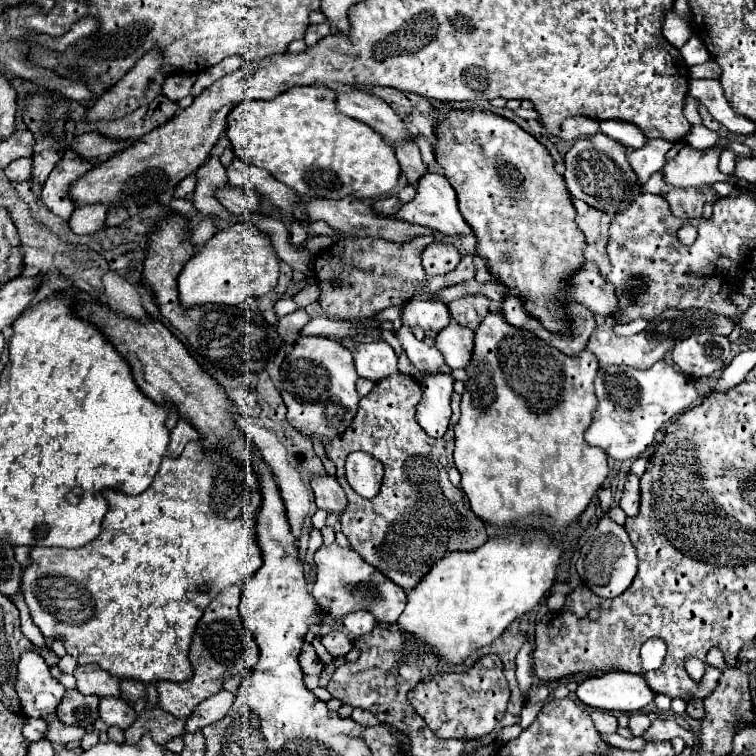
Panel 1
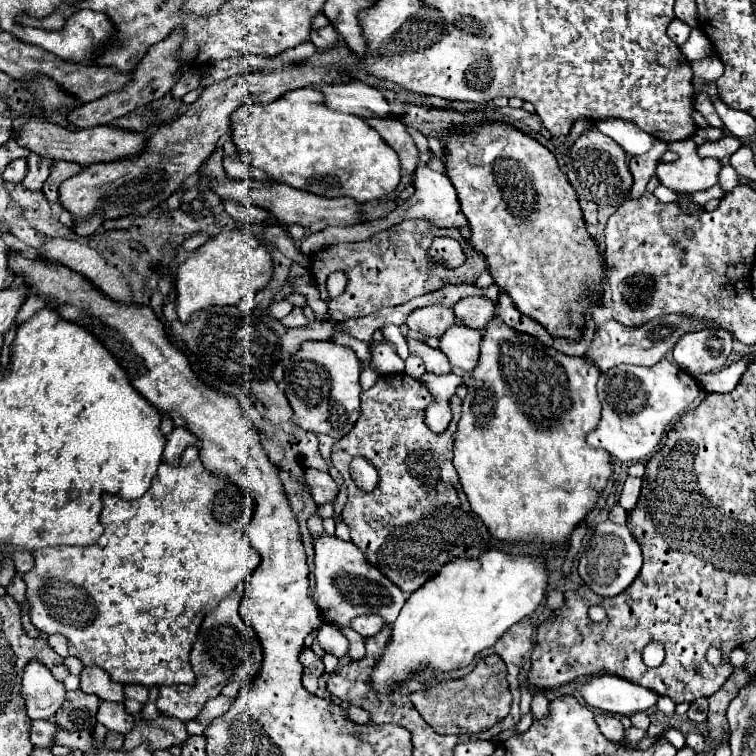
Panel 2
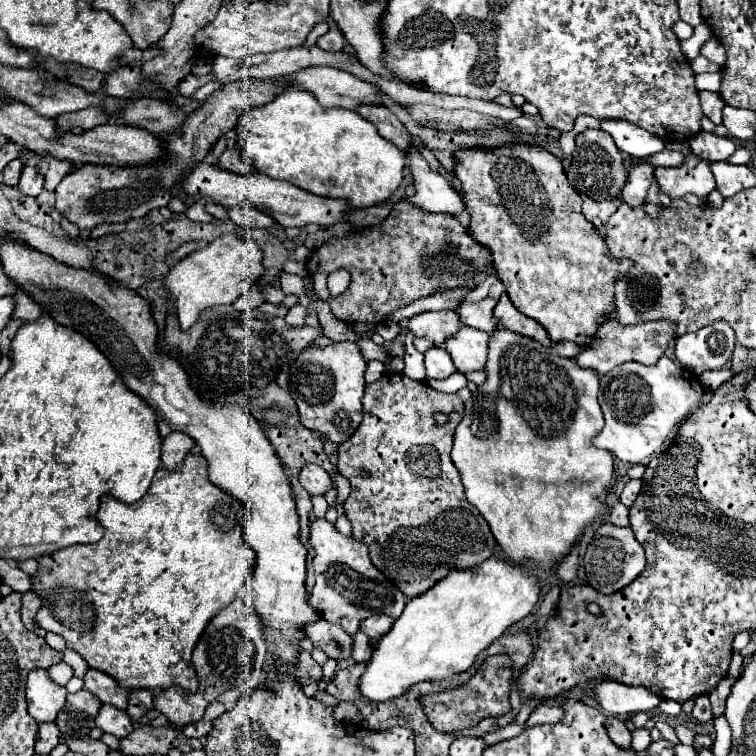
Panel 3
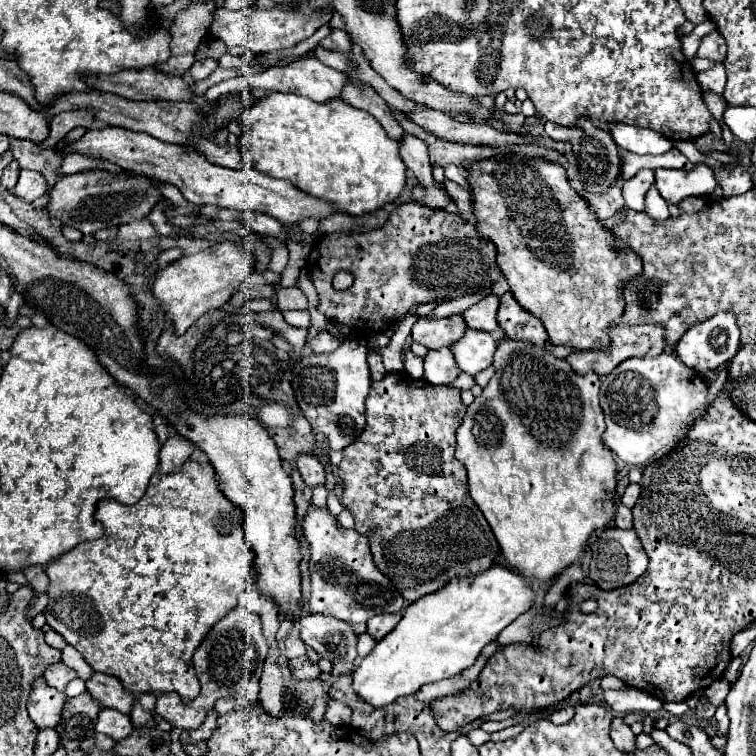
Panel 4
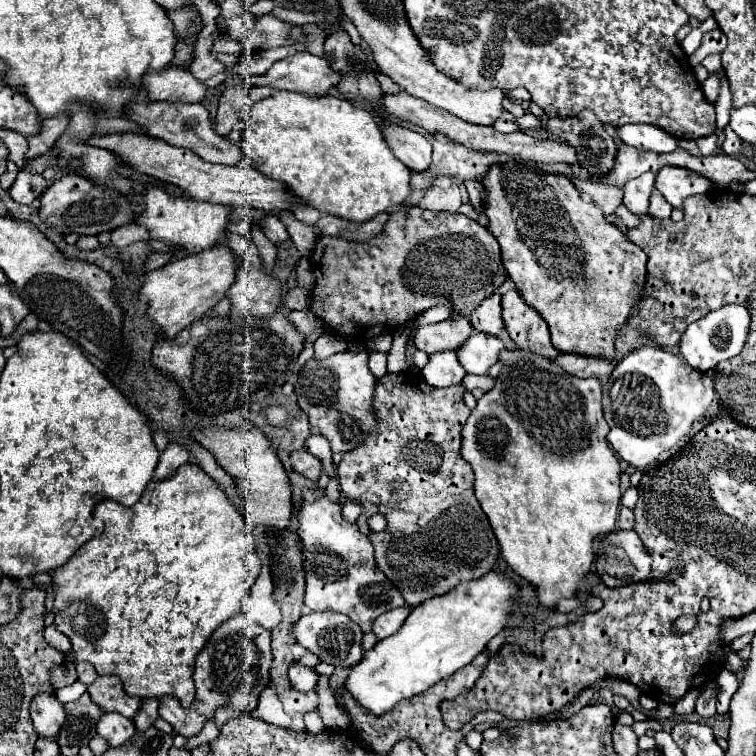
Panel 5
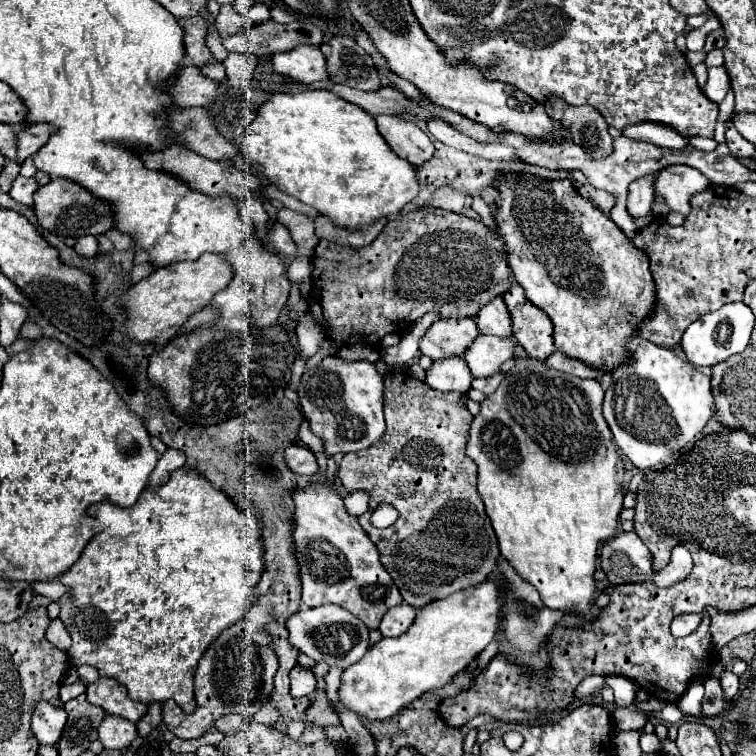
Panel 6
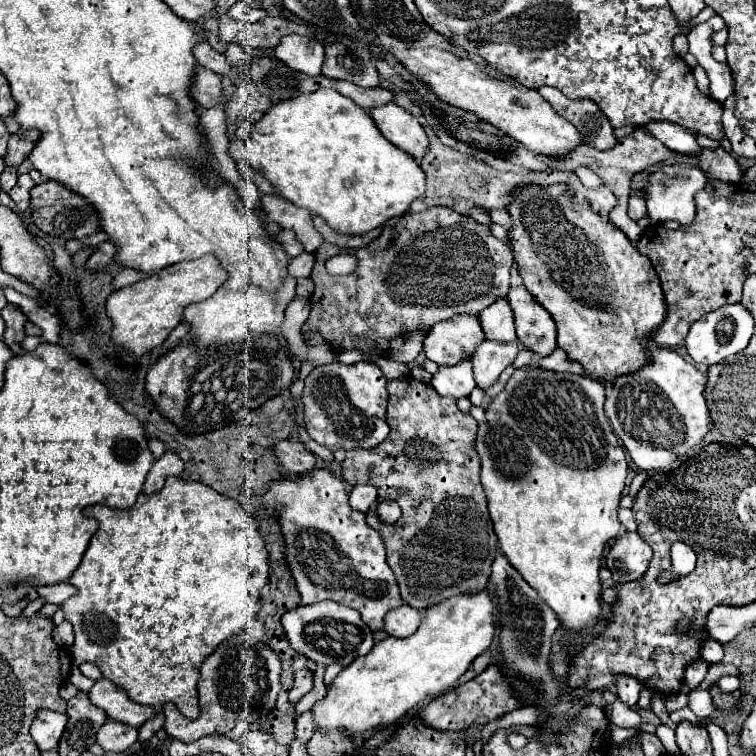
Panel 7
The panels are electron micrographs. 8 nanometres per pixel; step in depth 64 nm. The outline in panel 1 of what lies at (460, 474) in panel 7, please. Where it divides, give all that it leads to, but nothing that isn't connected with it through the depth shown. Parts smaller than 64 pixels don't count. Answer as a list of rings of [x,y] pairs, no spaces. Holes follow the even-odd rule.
[[[400,372],[390,374],[388,378],[374,384],[372,392],[364,398],[360,398],[356,418],[348,426],[344,434],[338,438],[332,438],[324,444],[326,456],[336,464],[336,480],[344,488],[348,496],[348,512],[342,514],[342,532],[346,534],[352,550],[356,550],[368,564],[384,572],[390,580],[394,580],[404,590],[412,590],[424,574],[432,568],[432,564],[452,550],[476,550],[488,540],[486,524],[470,510],[468,498],[460,486],[460,472],[454,466],[452,450],[454,450],[454,424],[460,418],[461,395],[452,394],[452,416],[450,426],[444,438],[436,440],[430,438],[414,420],[416,404],[422,398],[422,388],[416,384],[414,378],[404,376]],[[364,450],[372,456],[376,456],[380,462],[384,462],[384,482],[380,488],[380,494],[372,500],[364,500],[362,496],[356,496],[352,488],[348,488],[346,476],[344,476],[344,462],[350,452]]]

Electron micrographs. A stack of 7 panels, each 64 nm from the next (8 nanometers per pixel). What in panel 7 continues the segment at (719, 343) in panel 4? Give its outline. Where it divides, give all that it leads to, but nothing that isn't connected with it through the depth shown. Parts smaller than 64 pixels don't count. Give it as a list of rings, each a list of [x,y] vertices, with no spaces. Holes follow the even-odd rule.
[[[740,302],[738,304],[726,304],[726,306],[706,314],[706,316],[702,316],[700,320],[696,320],[690,326],[690,332],[684,340],[684,346],[686,346],[686,350],[694,362],[712,366],[712,364],[718,364],[732,354],[742,352],[748,346],[752,332],[754,332],[754,318],[748,312],[748,308],[744,308]]]

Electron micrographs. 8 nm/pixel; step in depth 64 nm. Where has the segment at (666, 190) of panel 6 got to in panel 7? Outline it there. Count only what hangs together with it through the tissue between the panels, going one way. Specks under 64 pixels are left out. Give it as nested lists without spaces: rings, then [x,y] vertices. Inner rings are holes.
[[[666,164],[660,166],[656,174],[650,174],[650,178],[646,180],[646,194],[648,194],[648,216],[652,220],[652,224],[664,224],[668,220],[676,220],[682,226],[690,224],[696,216],[696,204],[694,204],[694,194],[698,190],[704,188],[704,184],[708,182],[706,174],[692,164]]]

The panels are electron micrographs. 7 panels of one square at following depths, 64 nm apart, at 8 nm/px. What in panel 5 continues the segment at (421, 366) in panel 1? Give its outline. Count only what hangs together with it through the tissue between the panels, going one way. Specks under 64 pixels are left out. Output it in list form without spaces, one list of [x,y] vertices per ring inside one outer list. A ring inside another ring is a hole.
[[[436,352],[430,356],[428,364],[420,370],[422,378],[436,388],[446,388],[460,384],[462,378],[466,376],[464,368],[460,368],[460,362],[456,360],[456,352]]]

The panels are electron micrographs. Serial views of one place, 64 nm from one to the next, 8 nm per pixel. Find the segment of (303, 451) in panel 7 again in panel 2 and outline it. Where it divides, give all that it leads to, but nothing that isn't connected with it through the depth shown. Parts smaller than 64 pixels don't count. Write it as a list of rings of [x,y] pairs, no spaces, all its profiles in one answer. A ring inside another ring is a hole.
[[[306,470],[306,484],[310,488],[312,498],[316,500],[318,506],[324,504],[334,504],[336,496],[340,492],[340,486],[334,482],[334,478],[328,472],[318,472],[318,470]]]

